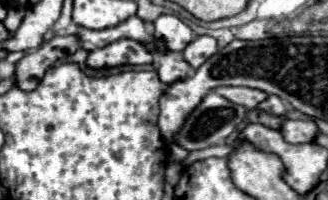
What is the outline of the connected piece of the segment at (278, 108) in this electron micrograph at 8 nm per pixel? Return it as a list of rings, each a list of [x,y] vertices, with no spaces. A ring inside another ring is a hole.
[[[267,97],[267,101],[263,101],[263,105],[259,105],[261,111],[265,113],[273,113],[277,117],[285,117],[285,103],[279,97]]]

